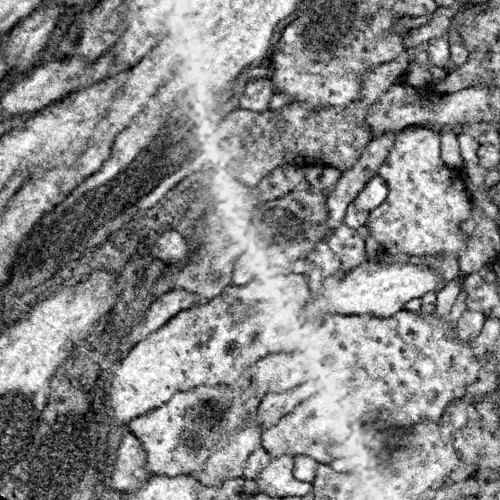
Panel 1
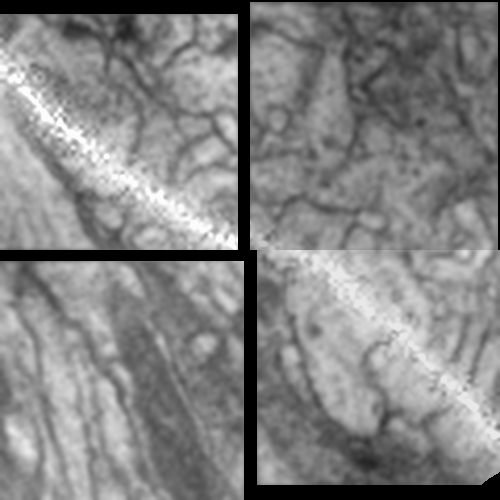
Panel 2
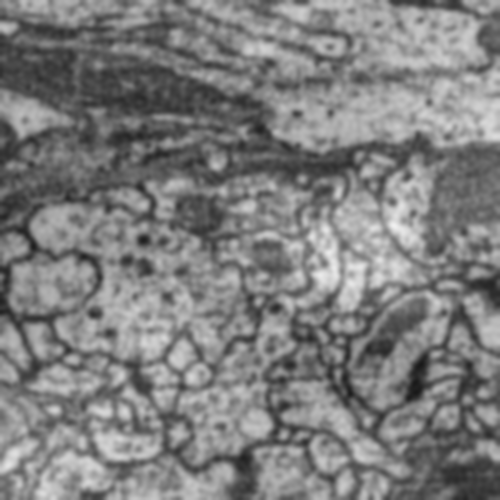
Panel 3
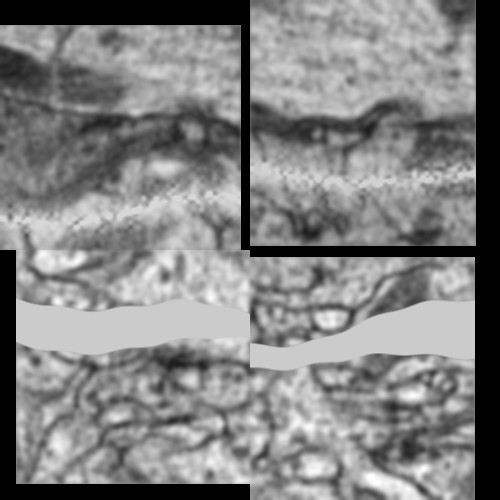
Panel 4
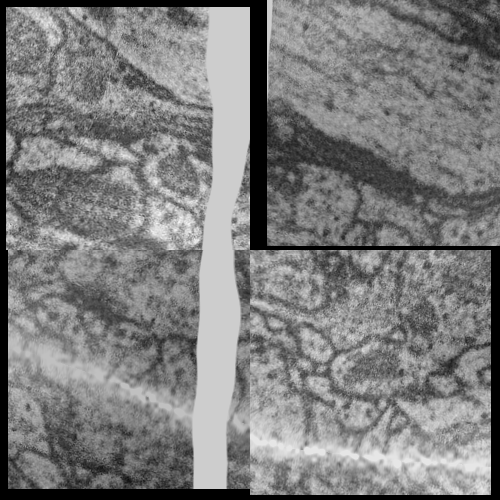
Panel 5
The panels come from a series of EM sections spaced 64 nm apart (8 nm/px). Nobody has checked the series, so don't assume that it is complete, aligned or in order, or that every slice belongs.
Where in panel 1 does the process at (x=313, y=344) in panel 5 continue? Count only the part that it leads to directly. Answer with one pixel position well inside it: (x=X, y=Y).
(x=371, y=197)

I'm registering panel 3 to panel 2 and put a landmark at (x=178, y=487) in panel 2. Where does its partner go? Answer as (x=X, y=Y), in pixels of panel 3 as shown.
(x=113, y=63)

